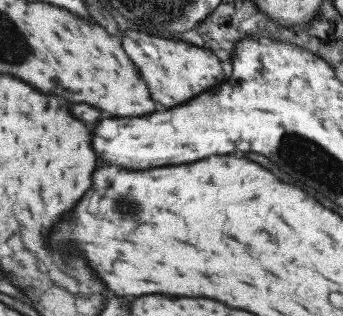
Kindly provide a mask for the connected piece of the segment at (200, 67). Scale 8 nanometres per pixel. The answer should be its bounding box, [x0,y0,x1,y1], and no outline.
[121,31,225,107]

